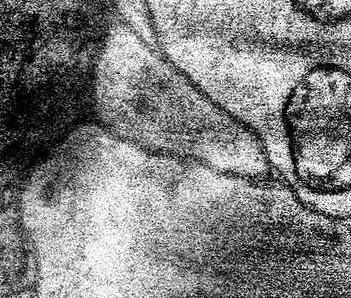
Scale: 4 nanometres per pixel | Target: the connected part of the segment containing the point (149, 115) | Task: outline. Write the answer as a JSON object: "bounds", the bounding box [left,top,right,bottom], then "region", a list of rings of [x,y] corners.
{"bounds":[95,21,268,177],"region":[[[117,21],[103,43],[95,71],[95,100],[99,114],[119,133],[127,133],[129,139],[141,135],[144,142],[158,146],[162,154],[192,158],[233,176],[268,177],[265,148],[255,133],[213,104],[167,58],[159,61],[123,22]]]}

